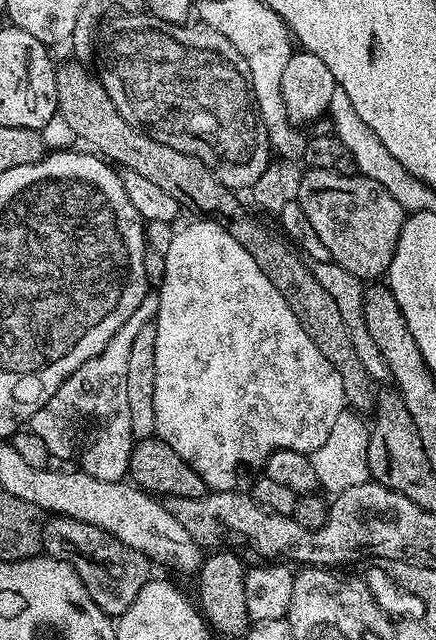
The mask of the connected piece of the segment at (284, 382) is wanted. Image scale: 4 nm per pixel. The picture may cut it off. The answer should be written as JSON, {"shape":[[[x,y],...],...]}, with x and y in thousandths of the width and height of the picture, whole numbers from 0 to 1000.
{"shape":[[[445,342],[438,352],[427,352],[401,363],[394,380],[388,381],[385,392],[381,395],[381,430],[374,433],[374,442],[360,453],[358,463],[362,466],[362,494],[358,497],[358,605],[356,605],[356,667],[358,681],[362,688],[385,692],[385,698],[394,698],[399,705],[417,717],[433,723],[443,733],[468,748],[475,763],[486,767],[498,767],[505,770],[532,770],[557,763],[555,750],[573,739],[573,731],[580,727],[592,727],[592,730],[608,728],[610,720],[624,713],[635,702],[658,702],[661,705],[679,705],[681,708],[700,708],[704,711],[716,711],[727,705],[739,694],[752,688],[752,678],[759,677],[761,667],[771,661],[771,655],[780,655],[780,648],[796,638],[798,628],[794,619],[789,617],[789,598],[771,573],[752,563],[743,555],[743,548],[734,548],[734,542],[725,542],[725,536],[711,527],[711,519],[702,516],[697,509],[688,505],[688,498],[679,495],[670,486],[670,480],[658,473],[656,464],[642,461],[642,455],[622,439],[615,436],[615,430],[606,430],[606,423],[587,411],[587,405],[578,405],[578,398],[569,398],[569,392],[546,378],[546,375],[534,370],[525,361],[516,358],[509,352],[498,352],[489,342]]]}

